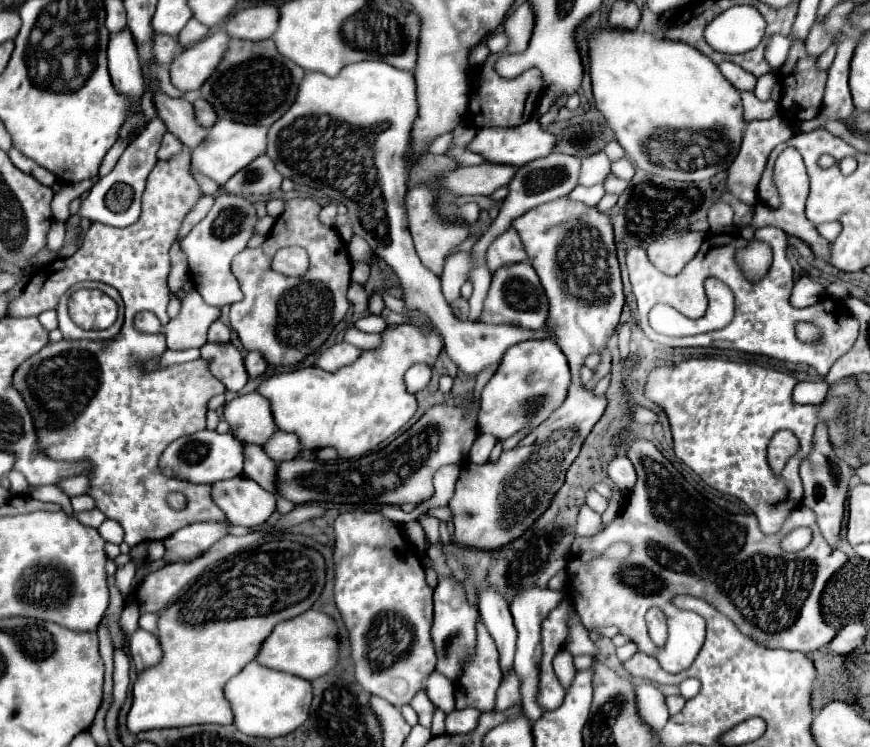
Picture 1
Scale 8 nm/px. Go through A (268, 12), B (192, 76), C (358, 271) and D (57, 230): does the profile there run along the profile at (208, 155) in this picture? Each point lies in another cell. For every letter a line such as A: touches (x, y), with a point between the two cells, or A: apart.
A: apart
B: apart
C: apart
D: apart

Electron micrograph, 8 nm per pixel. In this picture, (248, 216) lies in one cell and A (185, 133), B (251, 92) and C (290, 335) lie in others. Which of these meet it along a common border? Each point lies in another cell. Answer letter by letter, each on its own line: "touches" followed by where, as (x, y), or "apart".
A: apart
B: apart
C: touches (236, 278)

